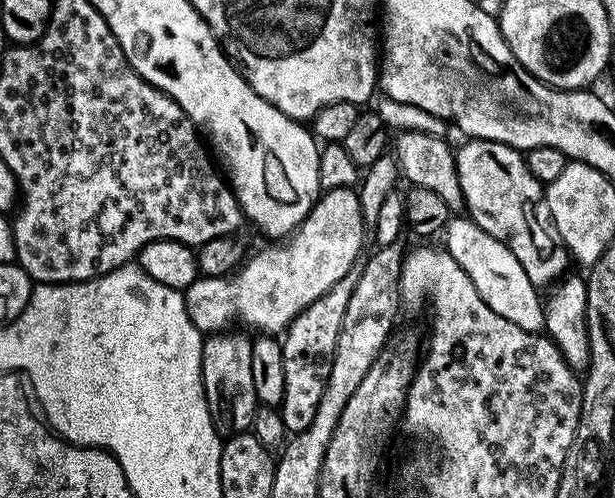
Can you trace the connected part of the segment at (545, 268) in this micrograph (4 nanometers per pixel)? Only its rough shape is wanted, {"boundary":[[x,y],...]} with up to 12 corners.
{"boundary":[[495,140],[457,145],[465,215],[535,288],[572,257],[534,217],[544,185]]}

